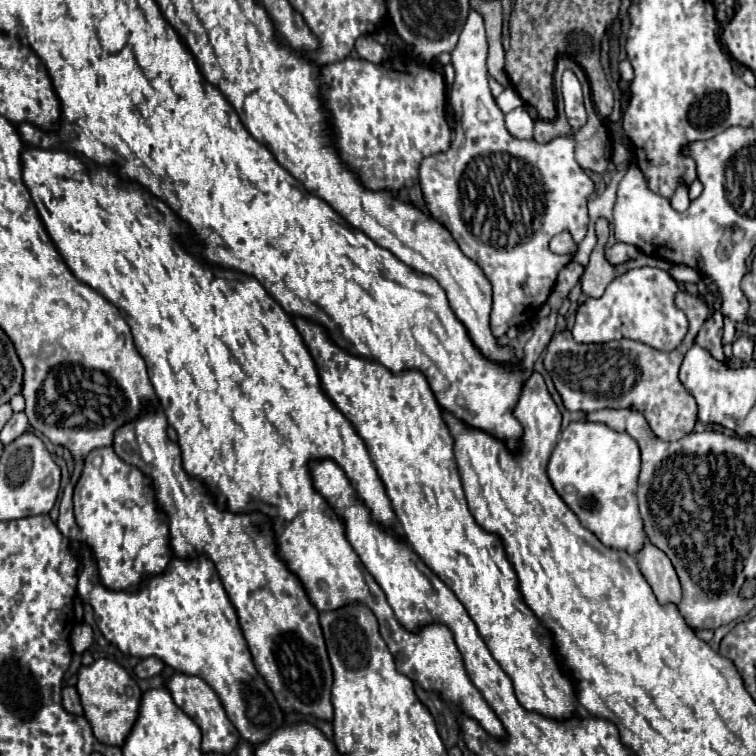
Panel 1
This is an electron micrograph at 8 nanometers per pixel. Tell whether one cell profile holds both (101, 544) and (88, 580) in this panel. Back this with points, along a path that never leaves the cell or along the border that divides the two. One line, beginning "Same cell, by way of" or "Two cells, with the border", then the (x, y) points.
Two cells, with the border (74, 497), (74, 516), (86, 544), (91, 548), (92, 554), (96, 559), (102, 584), (110, 590), (135, 590), (142, 583), (143, 577), (148, 576)

